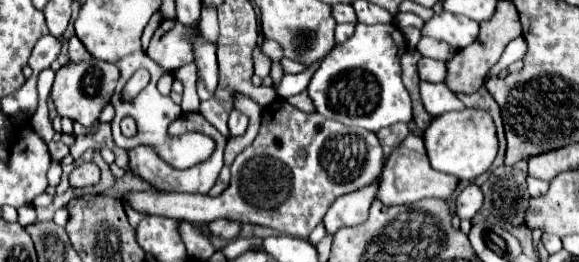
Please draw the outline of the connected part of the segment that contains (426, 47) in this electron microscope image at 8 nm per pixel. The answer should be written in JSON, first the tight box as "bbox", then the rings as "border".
{"bbox":[415,36,457,61],"border":[[[424,36],[421,37],[415,49],[418,50],[423,57],[442,61],[451,59],[457,52],[457,50],[445,42]]]}

